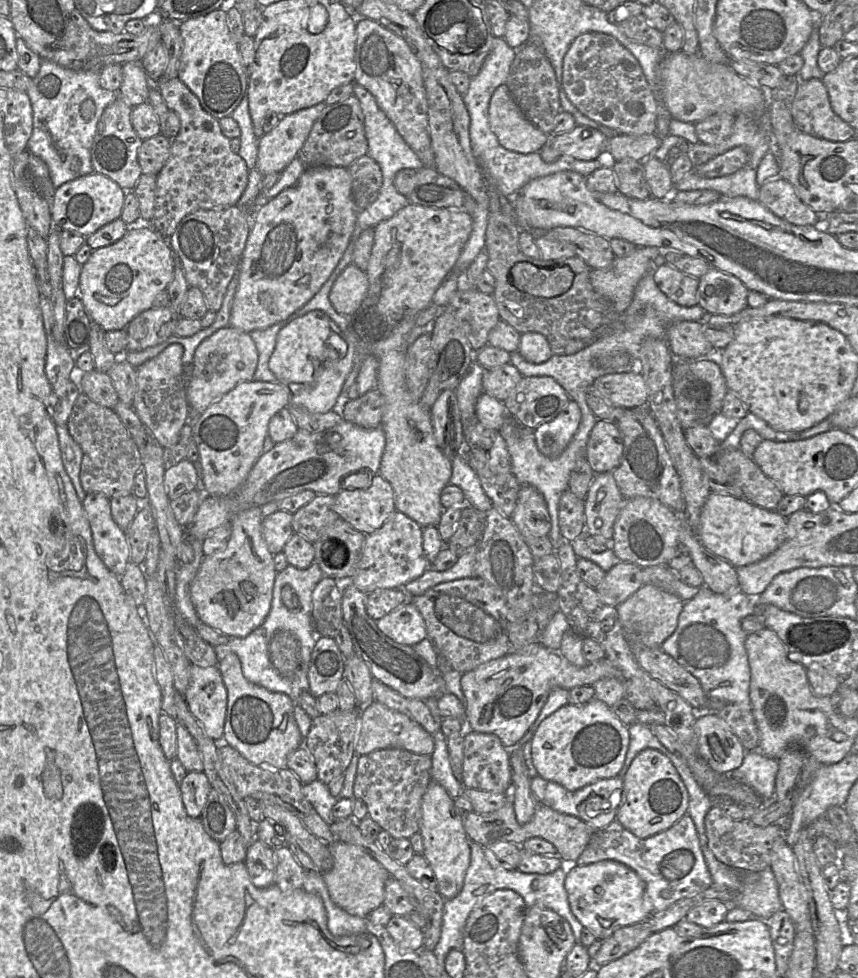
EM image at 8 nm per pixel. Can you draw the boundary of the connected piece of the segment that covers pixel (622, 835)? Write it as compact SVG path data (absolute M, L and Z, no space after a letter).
M685 814L669 829L648 838L635 836L617 820L602 829L595 830L588 846L576 863L578 865L589 865L604 860L622 863L637 873L645 883L646 894L652 905L652 914L663 911L680 899L693 896L713 885L712 876L704 858L696 826L688 814Z

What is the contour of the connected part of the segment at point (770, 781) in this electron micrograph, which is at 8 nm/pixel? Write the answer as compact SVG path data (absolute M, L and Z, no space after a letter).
M750 750L746 752L741 766L730 774L737 781L752 788L764 800L768 800L775 797L778 766L778 760L760 751Z

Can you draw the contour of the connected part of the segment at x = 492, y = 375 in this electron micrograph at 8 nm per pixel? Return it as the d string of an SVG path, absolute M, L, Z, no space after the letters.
M511 363L486 369L482 378L483 392L504 401L512 393L523 376Z

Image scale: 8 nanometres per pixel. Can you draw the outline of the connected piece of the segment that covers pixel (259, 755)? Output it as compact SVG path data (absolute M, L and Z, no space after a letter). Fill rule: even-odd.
M233 652L221 659L218 667L227 689L223 743L259 767L287 768L287 756L303 745L303 737L294 717L297 703L285 693L272 692L249 682L243 675L239 657Z

